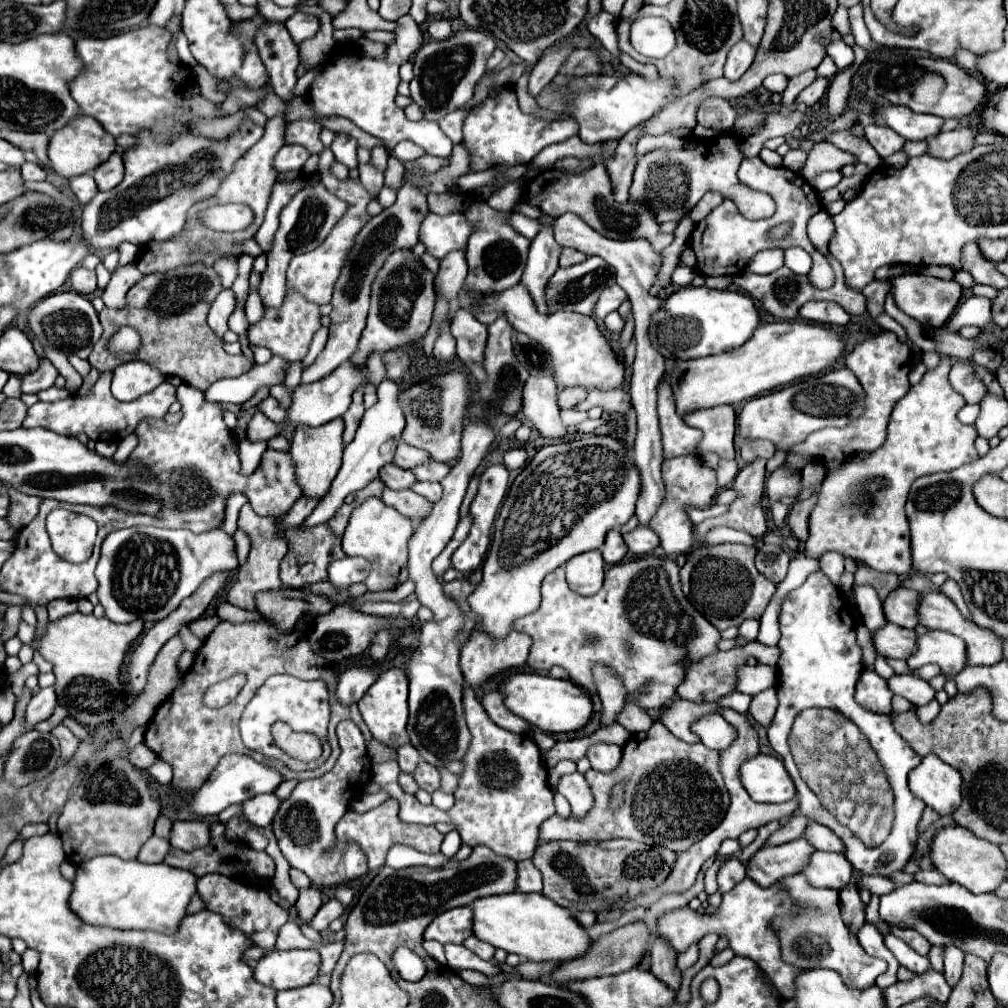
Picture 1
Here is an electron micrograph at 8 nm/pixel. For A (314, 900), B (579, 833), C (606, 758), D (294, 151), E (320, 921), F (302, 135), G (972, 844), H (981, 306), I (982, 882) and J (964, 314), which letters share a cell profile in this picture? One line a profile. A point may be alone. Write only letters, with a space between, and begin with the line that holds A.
A
B
C
D
E
F
G I
H J

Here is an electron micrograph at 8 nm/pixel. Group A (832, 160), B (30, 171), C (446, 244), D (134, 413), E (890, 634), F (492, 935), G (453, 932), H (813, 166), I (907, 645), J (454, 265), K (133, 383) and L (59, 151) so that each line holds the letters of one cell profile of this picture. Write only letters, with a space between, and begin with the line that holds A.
A H
B
C
D
E I
F
G
J
K
L

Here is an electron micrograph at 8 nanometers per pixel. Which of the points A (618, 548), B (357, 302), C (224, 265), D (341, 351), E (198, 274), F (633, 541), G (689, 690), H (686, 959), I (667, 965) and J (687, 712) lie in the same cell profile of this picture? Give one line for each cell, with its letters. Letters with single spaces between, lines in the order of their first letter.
A
B D
C
E
F
G
H
I
J

